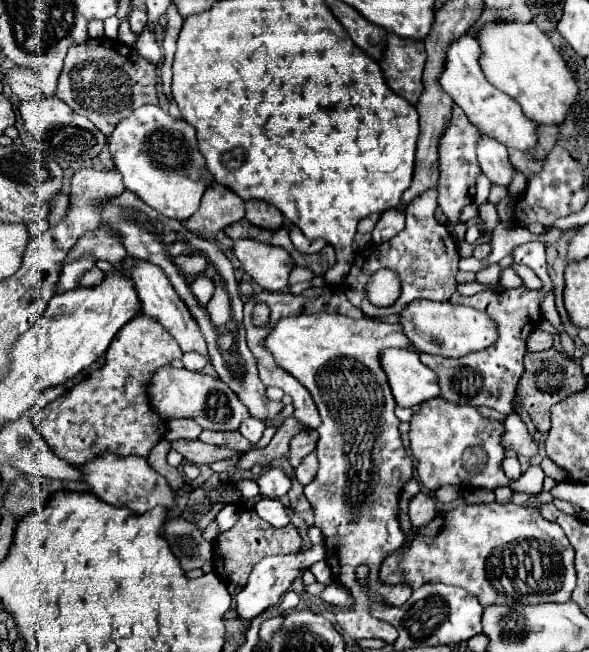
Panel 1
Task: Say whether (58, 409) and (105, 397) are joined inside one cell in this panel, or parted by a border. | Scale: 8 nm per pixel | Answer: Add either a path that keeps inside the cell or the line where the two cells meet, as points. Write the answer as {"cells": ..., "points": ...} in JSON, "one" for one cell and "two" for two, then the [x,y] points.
{"cells":"one","points":[[75,399]]}

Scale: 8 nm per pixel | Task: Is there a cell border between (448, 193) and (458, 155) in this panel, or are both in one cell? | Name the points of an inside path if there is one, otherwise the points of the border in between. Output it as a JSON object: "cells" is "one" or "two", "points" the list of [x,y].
{"cells":"one","points":[[451,159]]}

